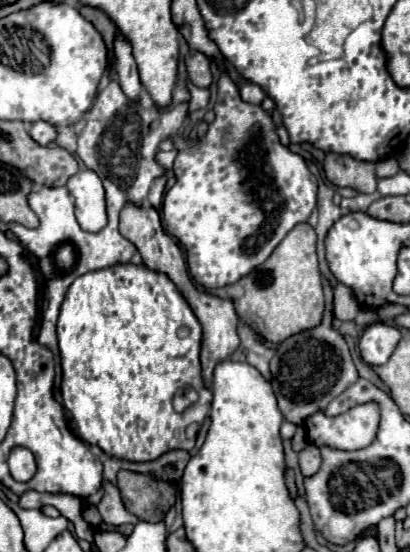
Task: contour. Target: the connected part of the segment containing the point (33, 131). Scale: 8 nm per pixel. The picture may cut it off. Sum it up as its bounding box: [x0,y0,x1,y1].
[29,122,57,146]

